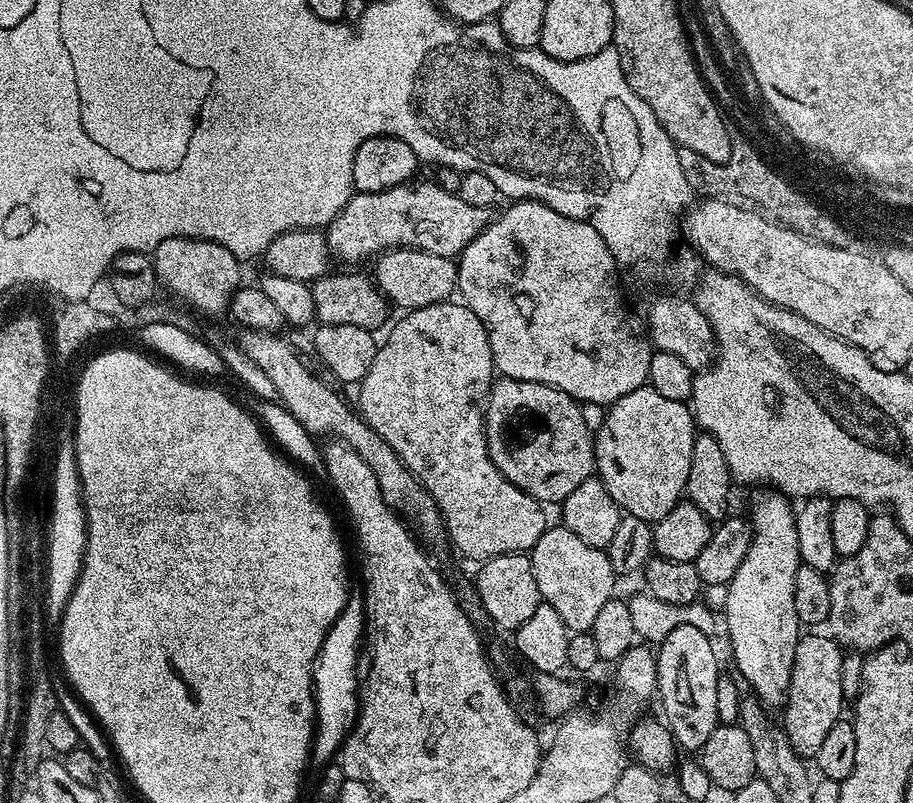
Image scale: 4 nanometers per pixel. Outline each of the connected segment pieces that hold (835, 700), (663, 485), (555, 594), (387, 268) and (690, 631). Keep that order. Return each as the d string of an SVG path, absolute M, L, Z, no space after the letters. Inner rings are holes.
M801 635L792 667L792 685L788 687L786 699L782 705L784 724L782 731L790 746L802 758L815 757L818 746L826 738L826 733L834 722L842 718L840 712L846 707L842 692L842 648L831 635Z
M645 386L630 390L626 398L618 398L606 411L605 421L594 434L598 478L610 490L610 498L619 506L621 513L655 522L666 518L685 495L684 487L690 474L690 454L698 435L698 425L692 409L685 402L673 402L662 398L658 390Z
M549 526L542 538L532 548L534 579L538 582L540 599L554 606L554 611L566 622L569 633L591 632L602 606L613 599L618 577L610 566L607 551L594 546L586 546L578 534L570 534L563 526Z
M393 248L381 255L375 261L376 272L374 279L377 288L388 301L389 305L396 304L400 310L425 308L431 304L442 304L448 296L457 291L456 269L457 261L451 256L439 256L413 248Z
M680 625L670 634L666 634L666 638L658 644L654 652L656 692L660 696L661 706L664 707L663 719L681 749L700 749L720 720L716 689L716 652L710 641L709 635L694 626Z

